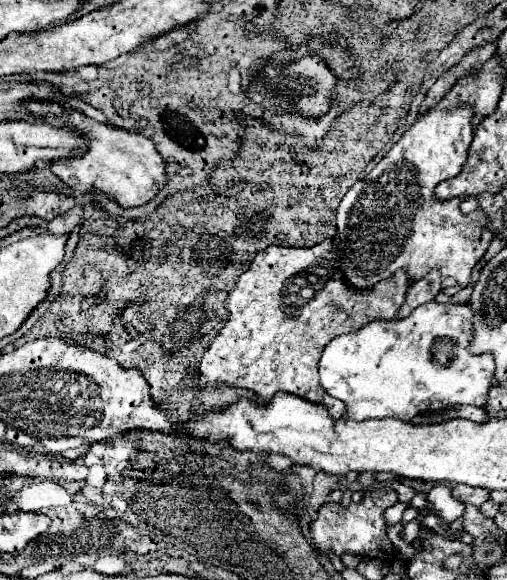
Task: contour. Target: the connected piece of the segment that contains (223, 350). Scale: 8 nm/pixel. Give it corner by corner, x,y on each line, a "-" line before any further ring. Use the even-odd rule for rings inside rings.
332,237
302,249
266,247
258,251
226,297
228,321
200,361
200,385
224,381
252,389
264,401
270,401
278,391
286,391
324,405
334,419
344,415
342,401
322,401
330,397
320,385
320,353
340,333
360,329
376,317
394,317
406,299
410,277
406,271
398,271
370,289
356,289
338,269
336,243
338,237

